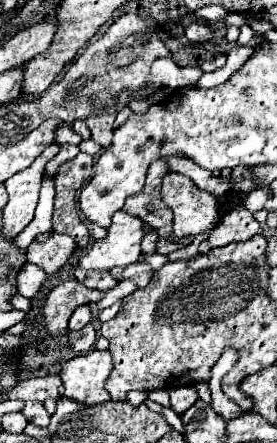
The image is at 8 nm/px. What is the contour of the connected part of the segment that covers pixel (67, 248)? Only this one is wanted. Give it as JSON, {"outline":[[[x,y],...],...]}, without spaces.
{"outline":[[[54,232],[54,236],[50,236],[46,242],[34,240],[26,248],[26,256],[28,262],[40,266],[46,274],[56,274],[64,268],[64,264],[74,254],[74,250],[76,250],[76,242],[70,236]]]}

